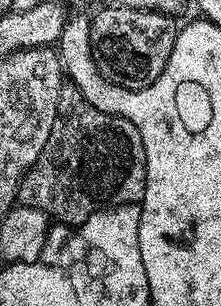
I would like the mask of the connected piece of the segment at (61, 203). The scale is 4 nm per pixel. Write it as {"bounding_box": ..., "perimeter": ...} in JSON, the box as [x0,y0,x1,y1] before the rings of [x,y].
{"bounding_box":[18,85,147,225],"perimeter":[[[65,85],[52,136],[40,159],[24,175],[18,203],[42,209],[57,224],[79,225],[109,205],[121,207],[143,200],[147,172],[146,153],[136,126],[126,117],[94,109],[78,88]]]}

